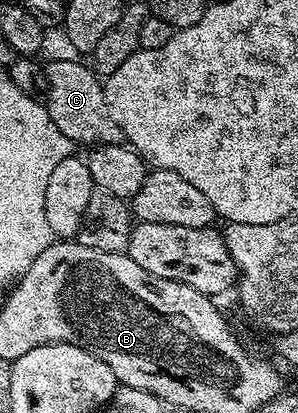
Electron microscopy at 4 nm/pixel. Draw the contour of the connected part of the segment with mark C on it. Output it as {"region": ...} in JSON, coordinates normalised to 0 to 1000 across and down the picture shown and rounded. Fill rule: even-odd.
{"region":[[[262,145],[151,148],[154,218],[148,249],[174,295],[188,295],[188,315],[228,334],[238,351],[413,346],[416,332],[389,286],[356,254],[356,218],[346,196],[299,153],[272,155]]]}

